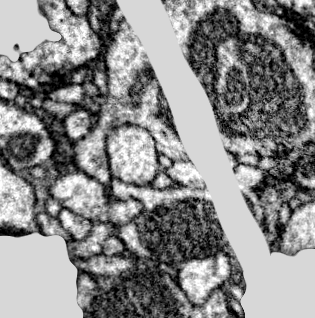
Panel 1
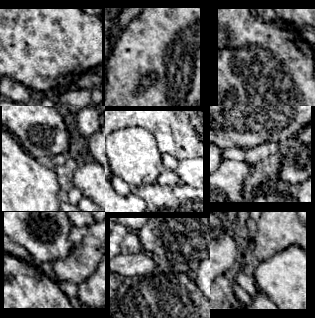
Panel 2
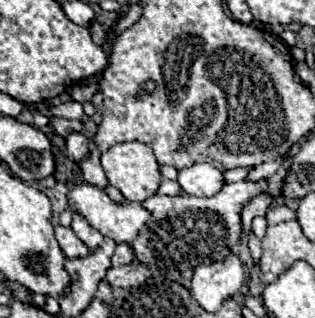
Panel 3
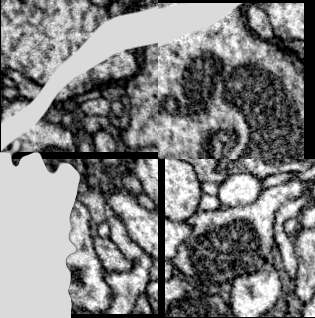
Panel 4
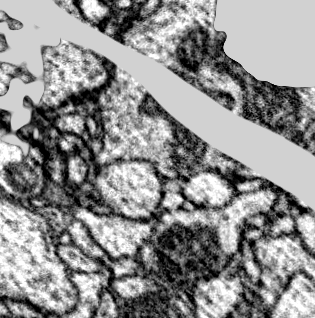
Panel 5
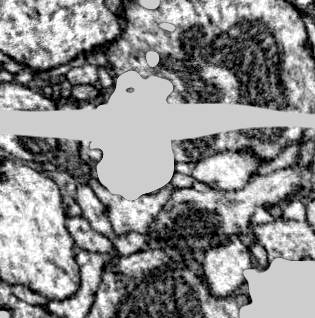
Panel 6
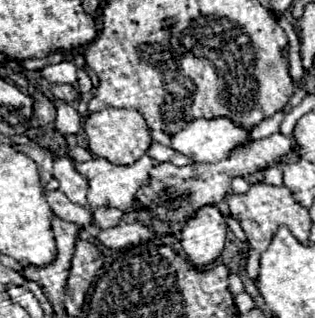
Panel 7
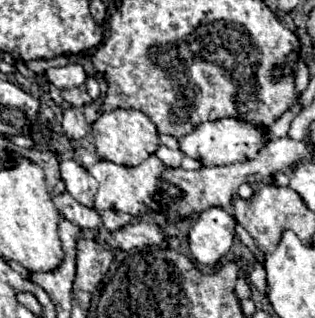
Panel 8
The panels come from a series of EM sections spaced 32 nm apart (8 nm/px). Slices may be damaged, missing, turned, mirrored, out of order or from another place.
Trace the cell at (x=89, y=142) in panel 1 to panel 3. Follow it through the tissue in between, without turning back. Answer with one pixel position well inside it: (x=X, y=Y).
(x=186, y=80)

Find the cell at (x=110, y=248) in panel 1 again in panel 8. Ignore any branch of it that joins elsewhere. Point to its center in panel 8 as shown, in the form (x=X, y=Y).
(x=113, y=220)

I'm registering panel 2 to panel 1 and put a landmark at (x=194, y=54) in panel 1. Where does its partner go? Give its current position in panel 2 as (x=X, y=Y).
(x=171, y=67)

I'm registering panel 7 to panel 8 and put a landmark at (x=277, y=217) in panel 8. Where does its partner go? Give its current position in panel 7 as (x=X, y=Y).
(x=271, y=212)

